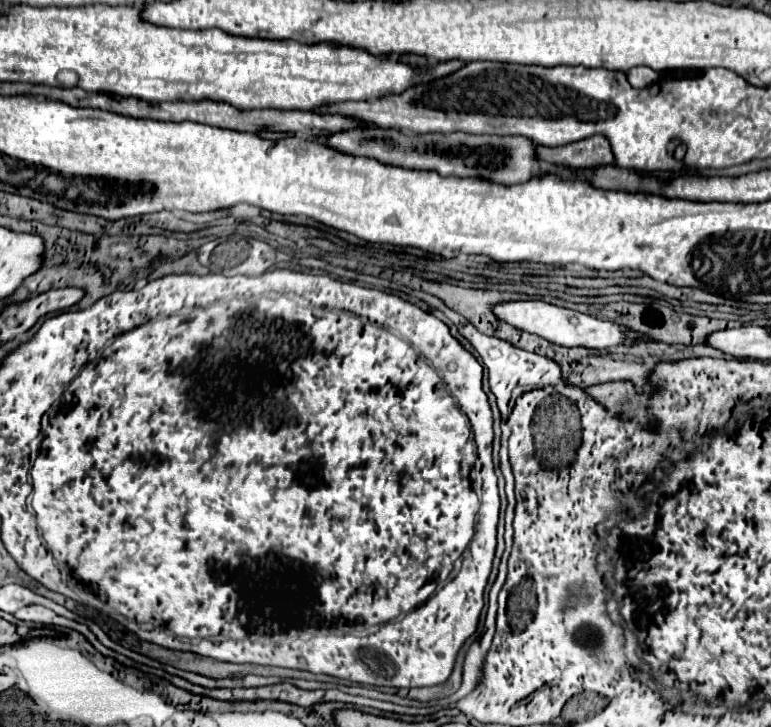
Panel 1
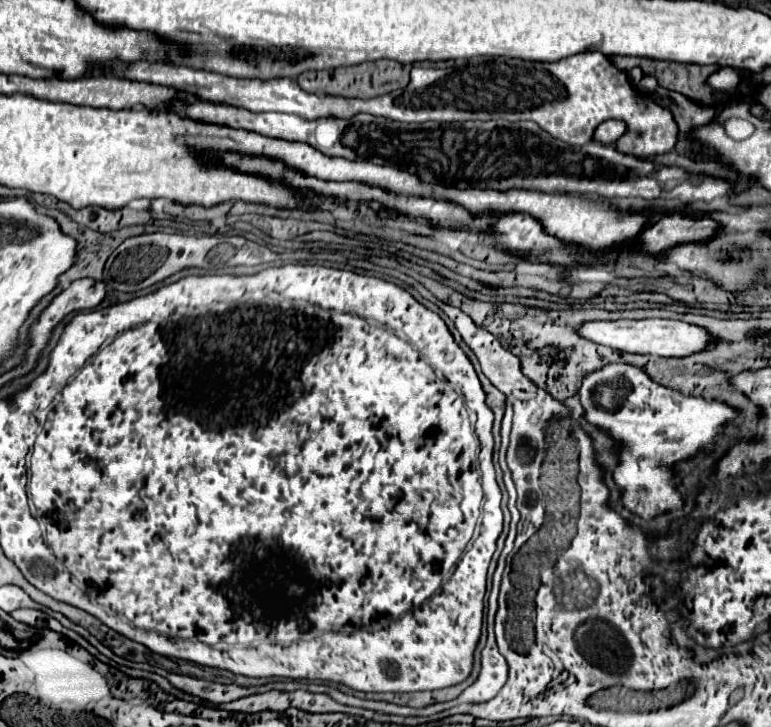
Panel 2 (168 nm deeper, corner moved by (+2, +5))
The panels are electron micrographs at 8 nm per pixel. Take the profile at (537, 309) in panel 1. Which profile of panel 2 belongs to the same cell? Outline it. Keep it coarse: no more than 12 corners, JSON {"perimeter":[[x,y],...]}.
{"perimeter":[[585,321],[577,335],[627,353],[685,357],[711,335],[683,321]]}

